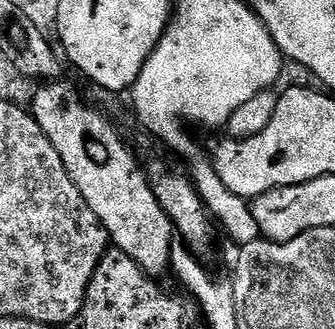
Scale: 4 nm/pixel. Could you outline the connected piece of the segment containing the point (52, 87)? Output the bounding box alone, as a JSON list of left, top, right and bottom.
[32,78,175,278]

